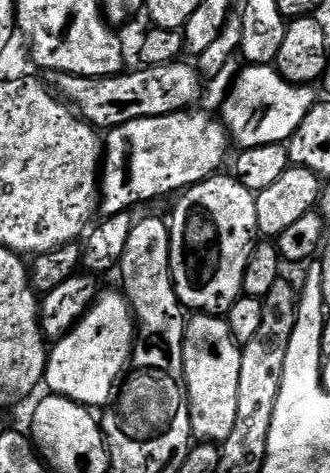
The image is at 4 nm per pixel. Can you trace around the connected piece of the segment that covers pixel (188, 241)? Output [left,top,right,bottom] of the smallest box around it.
[169,173,256,316]

